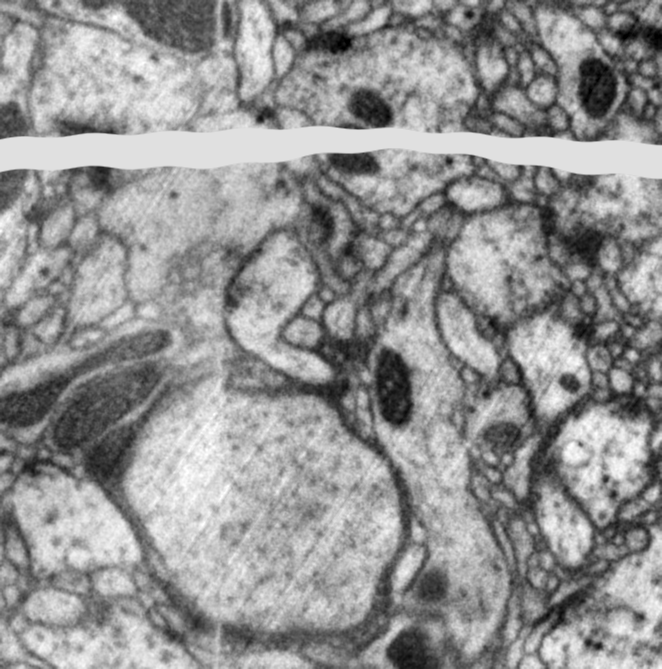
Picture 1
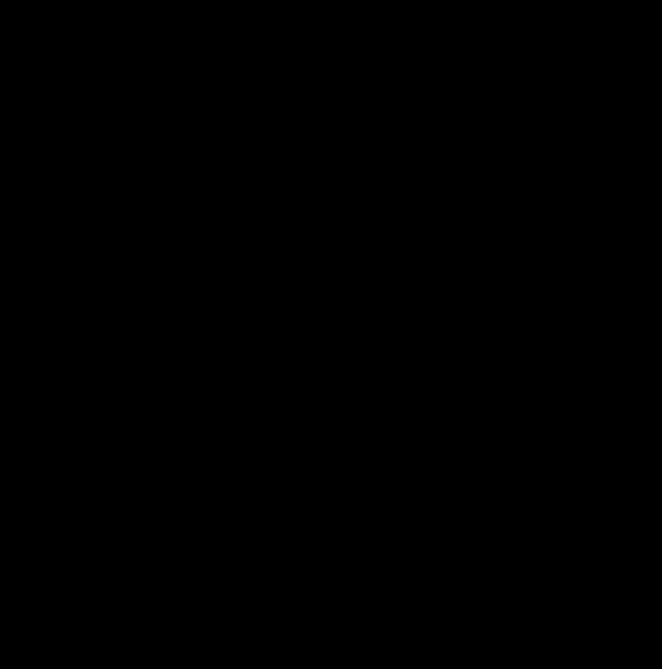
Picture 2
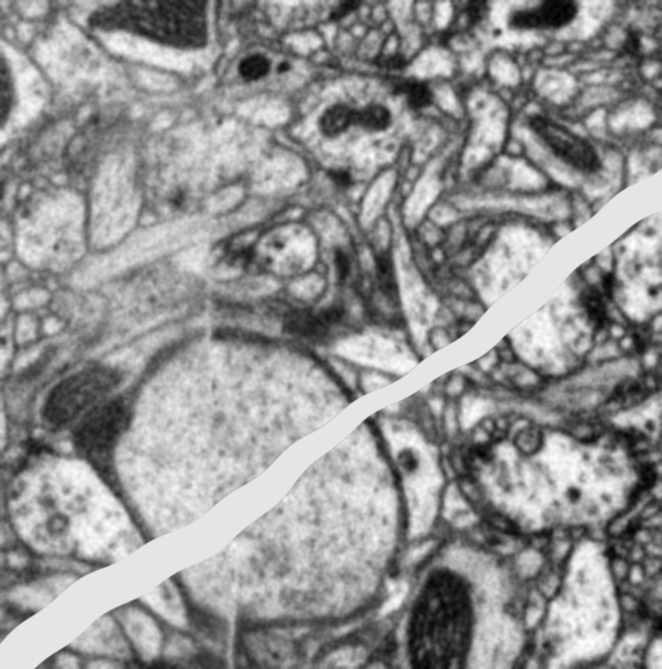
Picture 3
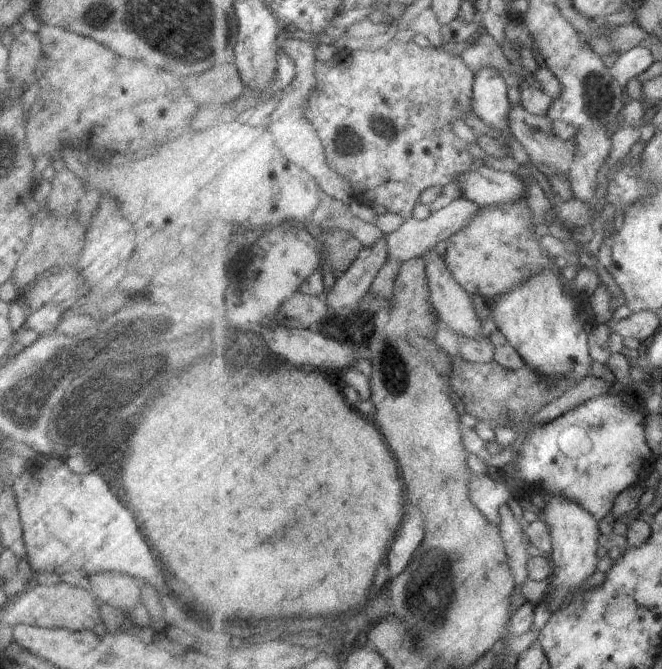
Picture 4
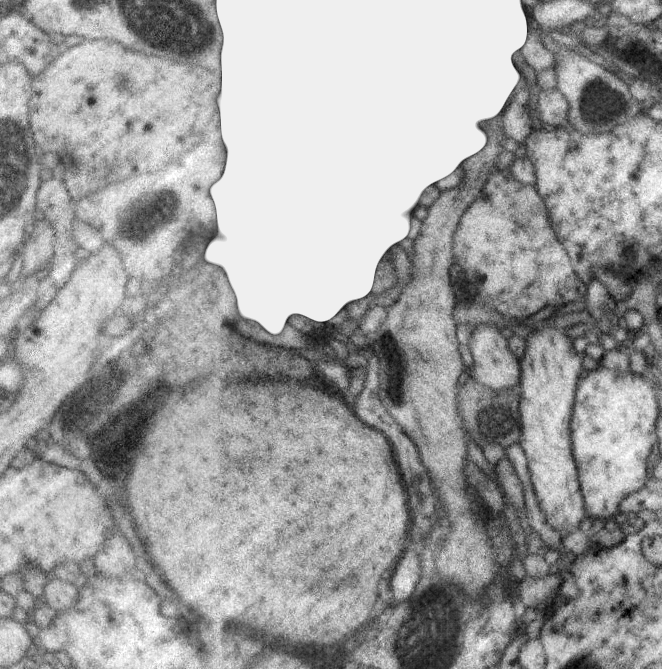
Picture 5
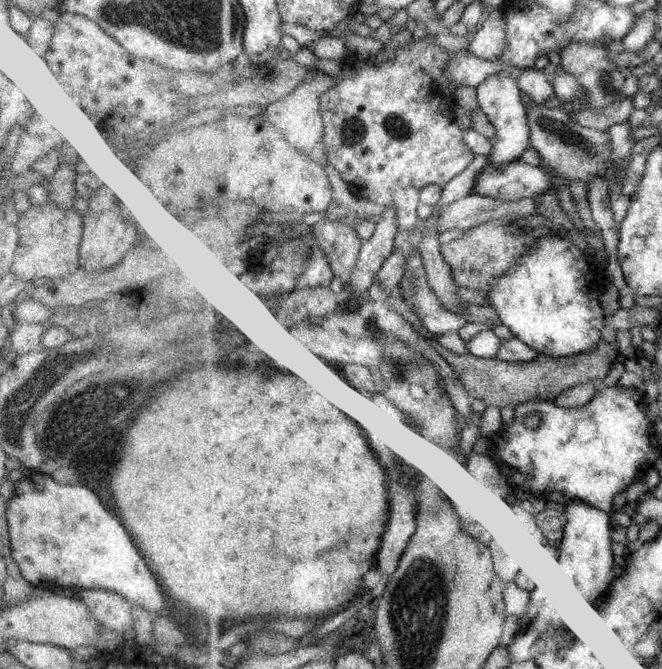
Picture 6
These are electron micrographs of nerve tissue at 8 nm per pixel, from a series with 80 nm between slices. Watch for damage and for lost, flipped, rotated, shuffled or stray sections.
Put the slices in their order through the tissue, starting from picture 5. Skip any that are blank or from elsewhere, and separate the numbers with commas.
5, 1, 4, 6, 3

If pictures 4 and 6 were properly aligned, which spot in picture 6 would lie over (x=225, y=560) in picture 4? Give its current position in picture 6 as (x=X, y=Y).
(x=218, y=568)

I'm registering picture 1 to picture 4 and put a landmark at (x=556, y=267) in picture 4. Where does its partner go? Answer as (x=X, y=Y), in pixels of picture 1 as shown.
(x=556, y=284)

